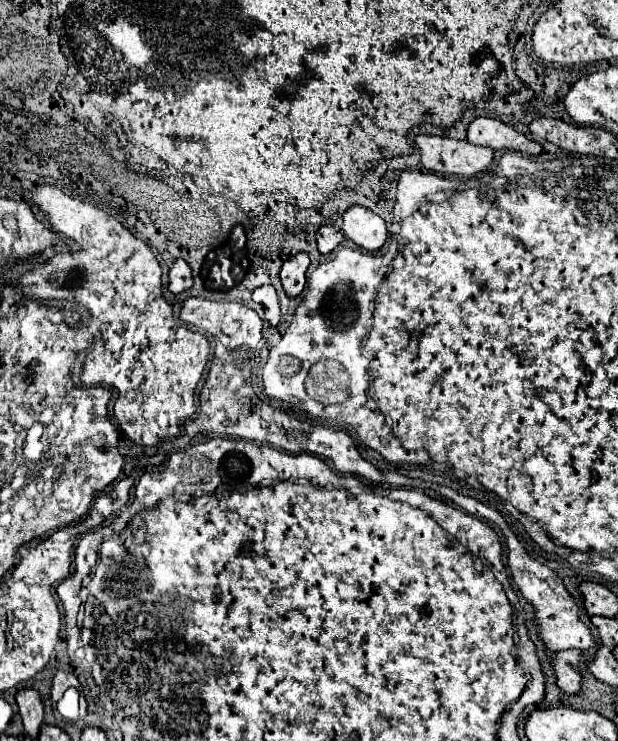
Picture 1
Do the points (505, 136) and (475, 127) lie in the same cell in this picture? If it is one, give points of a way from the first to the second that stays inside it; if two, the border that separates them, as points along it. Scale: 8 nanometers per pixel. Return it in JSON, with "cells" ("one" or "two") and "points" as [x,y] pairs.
{"cells":"one","points":[[476,126]]}

